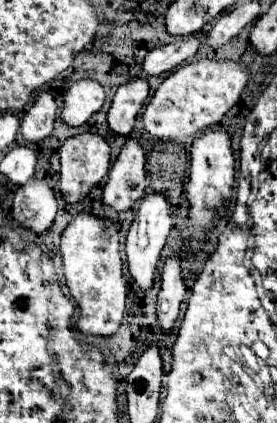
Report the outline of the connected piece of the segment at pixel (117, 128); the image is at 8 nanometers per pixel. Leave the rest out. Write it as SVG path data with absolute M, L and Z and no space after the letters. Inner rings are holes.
M133 79L121 85L107 111L107 125L115 135L127 137L133 129L135 117L149 95L149 83L145 79Z

